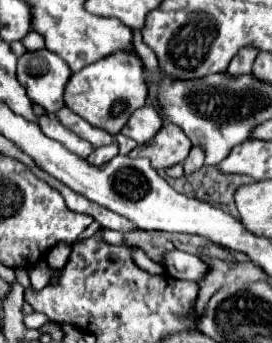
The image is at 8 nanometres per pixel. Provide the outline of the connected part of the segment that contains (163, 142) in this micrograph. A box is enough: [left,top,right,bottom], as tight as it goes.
[129,122,193,170]

